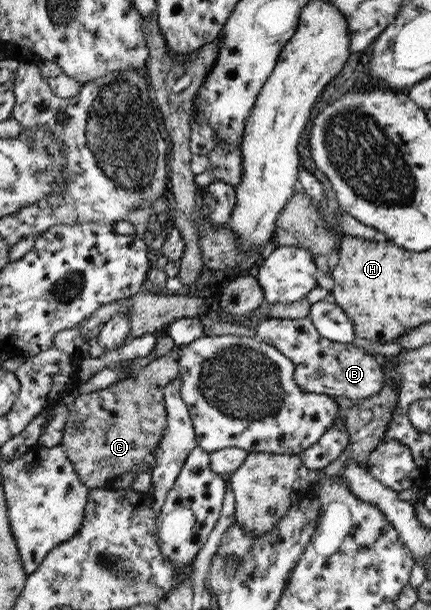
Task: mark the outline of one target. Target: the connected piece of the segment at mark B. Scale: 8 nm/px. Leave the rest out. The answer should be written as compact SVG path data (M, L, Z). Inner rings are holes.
M309 316L300 319L269 317L256 327L256 336L265 344L274 346L294 364L294 379L305 392L343 396L357 401L377 394L383 386L382 365L374 356L351 343L323 338Z

